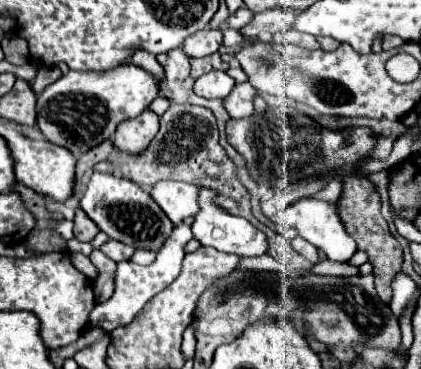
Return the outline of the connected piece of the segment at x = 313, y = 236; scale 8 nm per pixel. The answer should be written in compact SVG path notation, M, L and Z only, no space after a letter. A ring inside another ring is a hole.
M313 196L301 198L301 200L293 202L291 206L287 206L283 212L279 212L279 224L287 224L291 228L297 228L299 236L303 236L311 244L315 244L319 250L325 252L325 256L329 260L335 260L335 262L347 262L357 250L355 240L345 232L343 222L337 214L337 206L333 202L317 200Z

